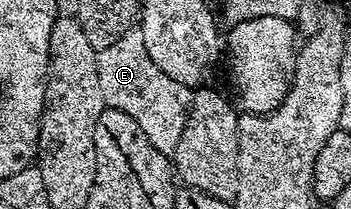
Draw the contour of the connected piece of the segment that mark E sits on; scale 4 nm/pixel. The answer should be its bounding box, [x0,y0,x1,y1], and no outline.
[97,28,191,155]

